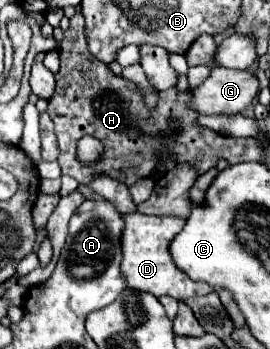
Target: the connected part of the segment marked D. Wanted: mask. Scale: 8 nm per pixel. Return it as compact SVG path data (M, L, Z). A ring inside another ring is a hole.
M138 211L134 213L124 213L122 215L126 223L126 231L122 231L120 237L120 249L122 249L122 277L126 279L126 285L136 291L146 291L152 293L154 297L170 295L174 299L188 299L196 295L206 295L212 289L206 283L192 281L184 271L180 271L168 251L168 243L176 233L182 231L184 219L178 217L154 217L154 215L142 215Z

